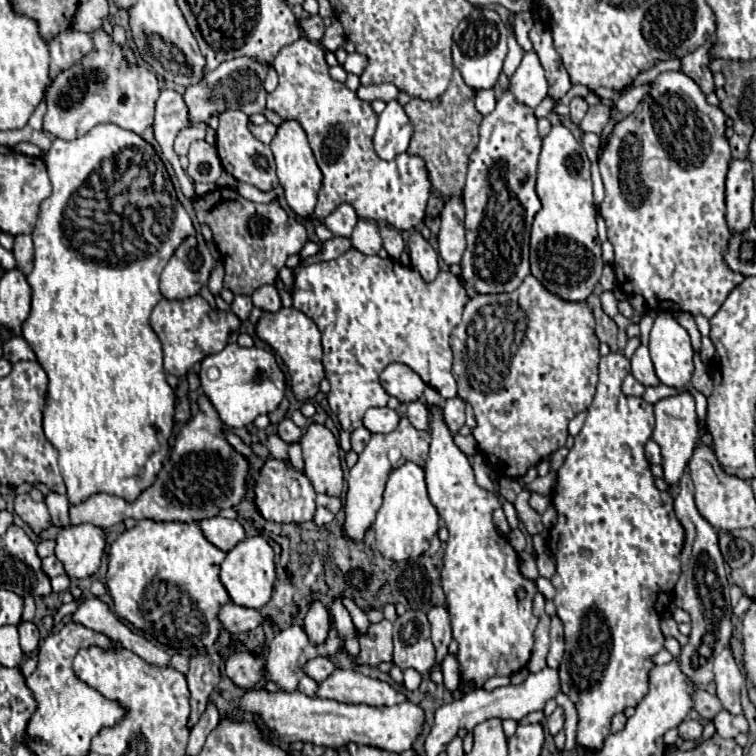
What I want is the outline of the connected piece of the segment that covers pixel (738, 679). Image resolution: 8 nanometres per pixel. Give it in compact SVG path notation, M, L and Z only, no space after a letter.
M724 649L720 655L714 657L714 675L716 675L716 693L718 699L722 701L722 709L726 709L732 715L740 715L740 689L744 683L744 675L734 661L732 653Z

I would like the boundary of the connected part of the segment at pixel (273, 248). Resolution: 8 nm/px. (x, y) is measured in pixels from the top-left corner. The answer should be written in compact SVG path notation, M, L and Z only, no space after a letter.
M216 189L194 199L194 211L200 223L206 223L214 233L214 243L224 263L224 287L234 295L250 295L258 287L272 283L278 271L286 265L292 253L298 253L308 241L306 229L300 221L294 221L286 211L272 203L254 203L238 195L234 189Z

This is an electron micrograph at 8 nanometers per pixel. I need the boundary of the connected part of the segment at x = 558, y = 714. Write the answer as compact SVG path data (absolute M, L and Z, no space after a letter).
M556 707L554 713L546 719L546 727L550 731L550 735L556 735L564 725L564 709L562 707Z

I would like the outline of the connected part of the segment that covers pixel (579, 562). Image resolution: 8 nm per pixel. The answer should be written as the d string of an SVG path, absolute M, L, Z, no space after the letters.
M608 353L606 357L600 359L600 379L598 379L598 389L594 395L592 405L588 407L588 415L584 421L582 431L576 435L574 447L570 449L564 465L558 469L558 483L552 495L552 503L558 511L558 521L552 529L550 535L550 551L556 559L556 575L552 577L552 585L556 589L554 595L554 605L558 609L558 617L564 623L564 641L566 641L566 651L564 651L564 659L560 663L560 683L562 683L562 691L574 701L576 709L578 709L578 737L576 741L582 747L600 747L600 743L604 741L604 737L610 733L610 719L614 713L624 711L626 707L634 707L638 705L648 689L650 689L650 671L656 667L656 663L652 661L652 657L664 649L664 635L660 629L660 619L664 615L664 611L668 609L668 603L672 599L672 591L674 585L680 577L680 555L684 549L684 527L678 521L678 517L674 515L674 499L670 493L658 491L654 485L654 475L650 471L650 463L644 457L644 445L652 439L652 431L654 431L654 405L644 401L642 397L628 397L622 393L622 381L626 379L626 375L630 373L630 361L622 355L622 353Z

